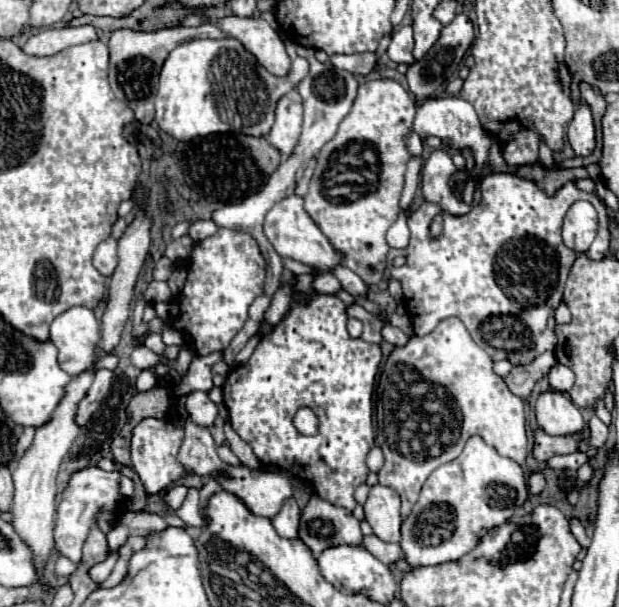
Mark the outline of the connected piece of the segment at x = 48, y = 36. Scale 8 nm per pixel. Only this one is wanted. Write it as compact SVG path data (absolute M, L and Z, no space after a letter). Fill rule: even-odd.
M58 26L58 28L46 28L38 34L32 34L28 42L24 44L24 52L30 56L54 56L56 52L74 46L84 44L90 40L96 40L98 34L92 26Z

